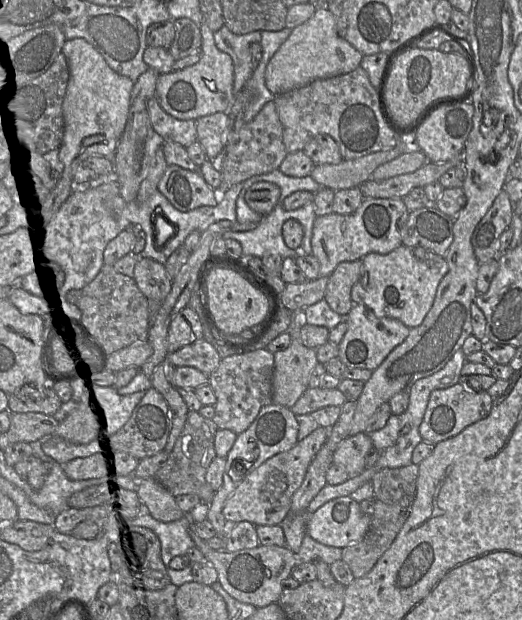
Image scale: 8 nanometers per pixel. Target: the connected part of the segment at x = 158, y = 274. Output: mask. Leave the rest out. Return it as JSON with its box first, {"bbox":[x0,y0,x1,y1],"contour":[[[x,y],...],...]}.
{"bbox":[133,258,173,302],"contour":[[[139,258],[133,278],[147,299],[155,302],[162,302],[172,289],[173,281],[169,278],[165,265],[151,258]]]}

